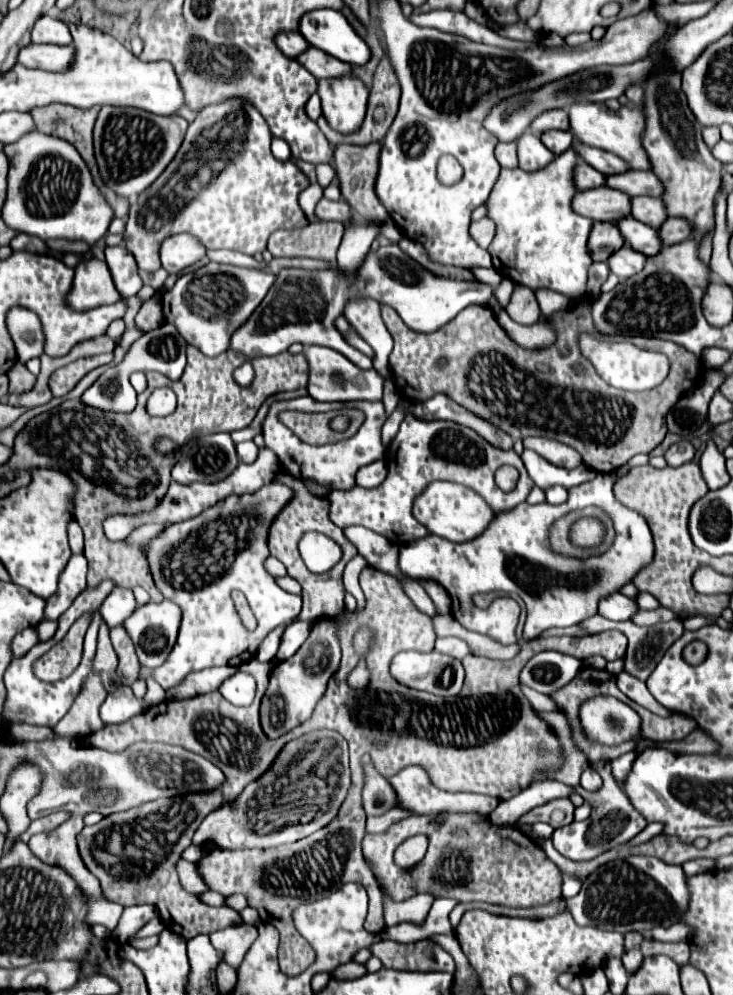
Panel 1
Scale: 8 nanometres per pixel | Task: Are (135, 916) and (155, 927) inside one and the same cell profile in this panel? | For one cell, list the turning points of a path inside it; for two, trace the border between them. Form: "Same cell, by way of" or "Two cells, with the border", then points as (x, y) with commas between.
Two cells, with the border (132, 939), (132, 936), (141, 930), (141, 927), (144, 927), (148, 922), (151, 922), (151, 919), (159, 915)

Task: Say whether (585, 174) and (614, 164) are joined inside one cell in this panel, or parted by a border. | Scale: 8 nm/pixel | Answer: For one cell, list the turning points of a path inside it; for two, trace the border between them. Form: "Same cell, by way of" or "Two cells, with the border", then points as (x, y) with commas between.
Two cells, with the border (580, 160), (587, 162), (593, 169), (606, 176)

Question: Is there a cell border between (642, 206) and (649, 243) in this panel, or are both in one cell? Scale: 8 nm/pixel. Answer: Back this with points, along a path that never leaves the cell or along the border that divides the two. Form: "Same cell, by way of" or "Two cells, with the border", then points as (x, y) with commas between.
Two cells, with the border (630, 216), (634, 217), (635, 219), (638, 219), (641, 223), (645, 223), (645, 225), (648, 225), (649, 227), (654, 227), (655, 229), (658, 229)

